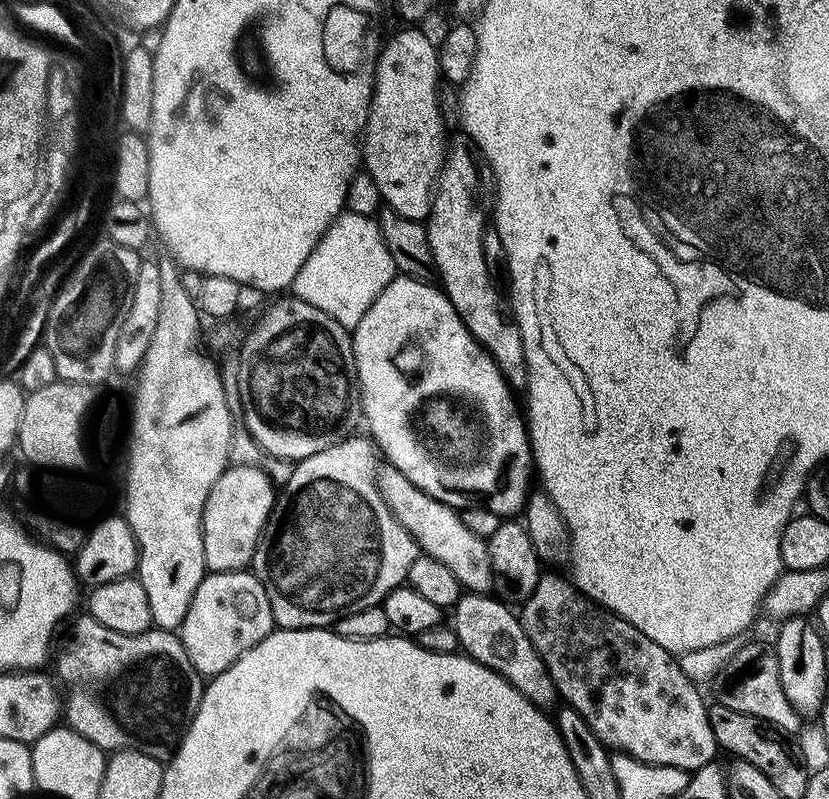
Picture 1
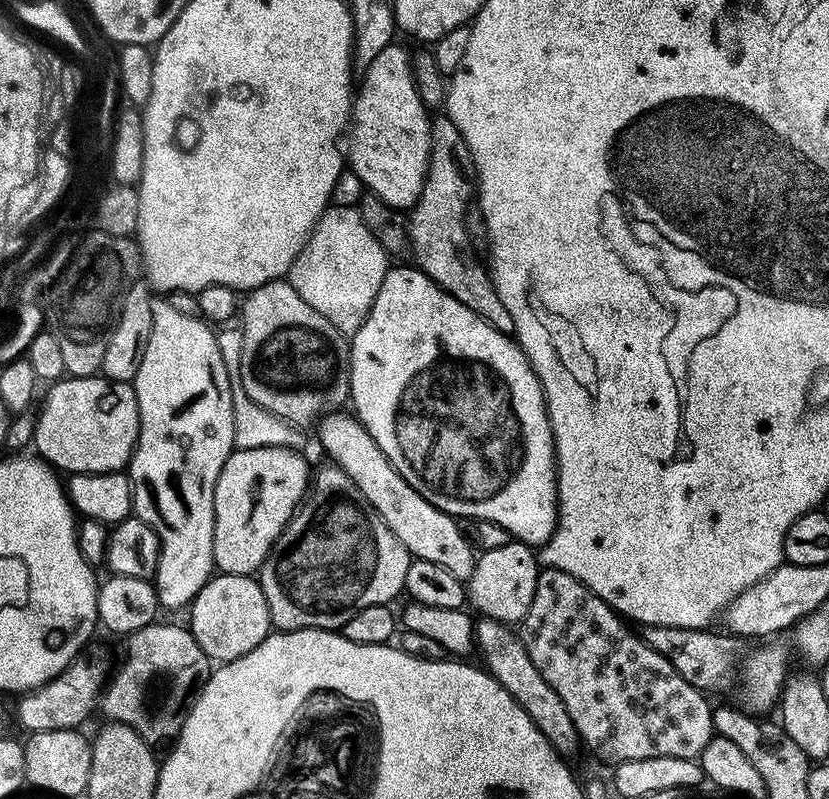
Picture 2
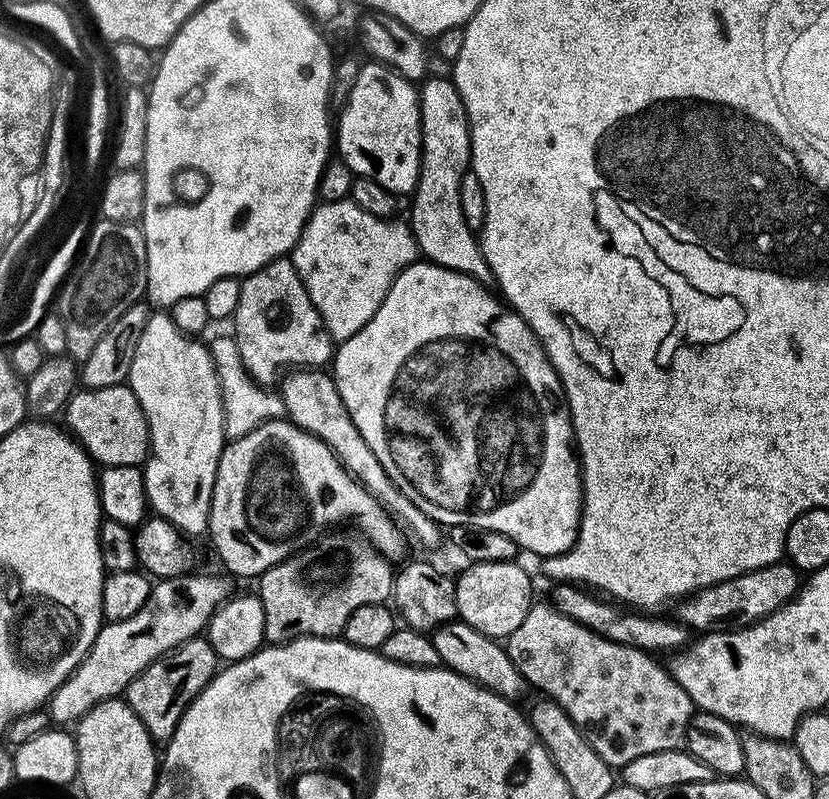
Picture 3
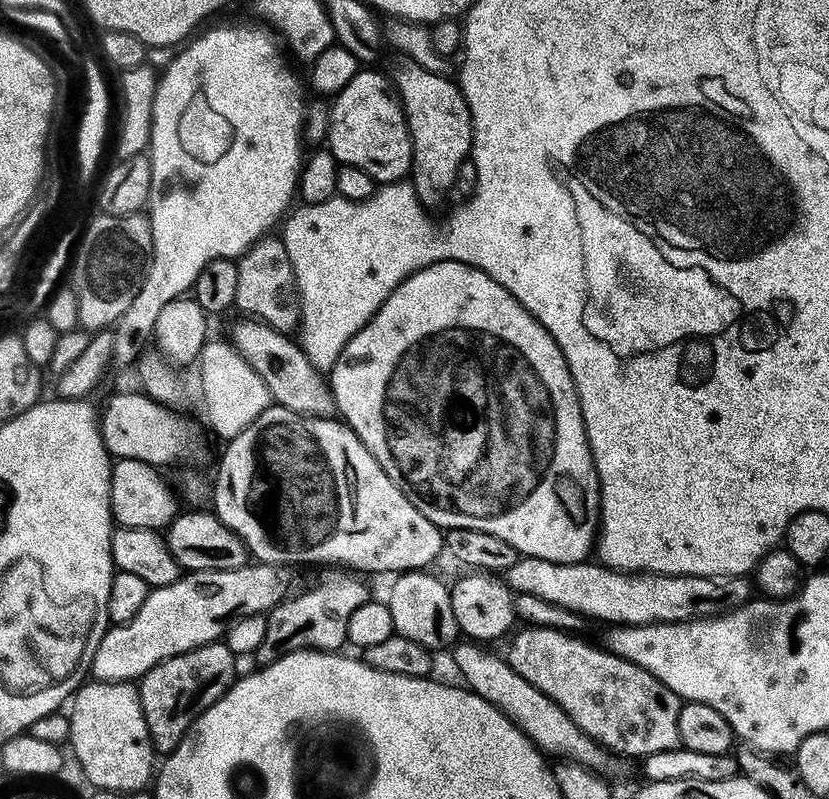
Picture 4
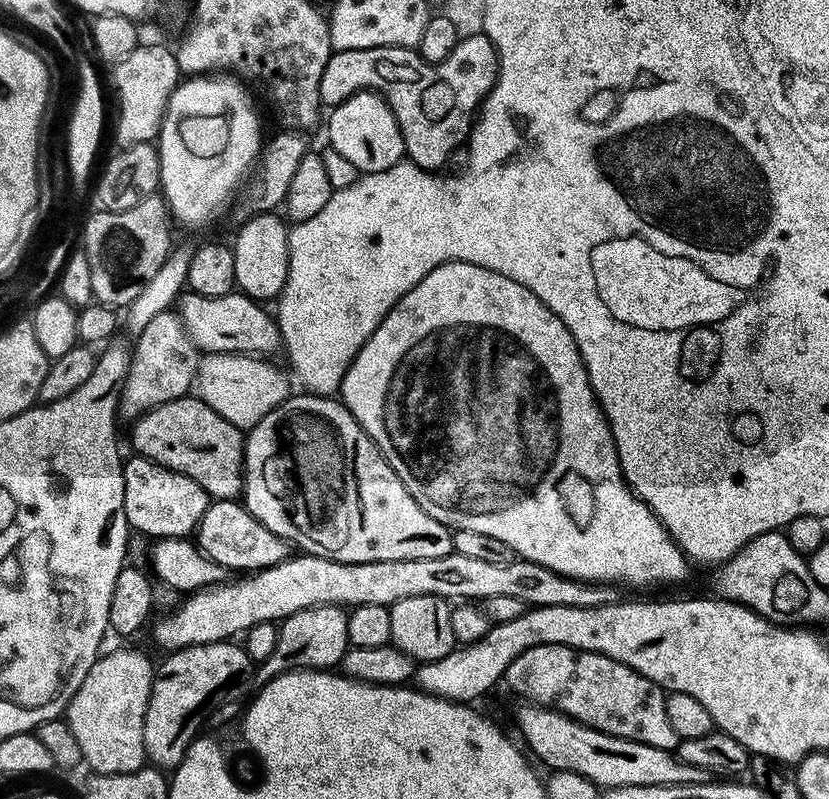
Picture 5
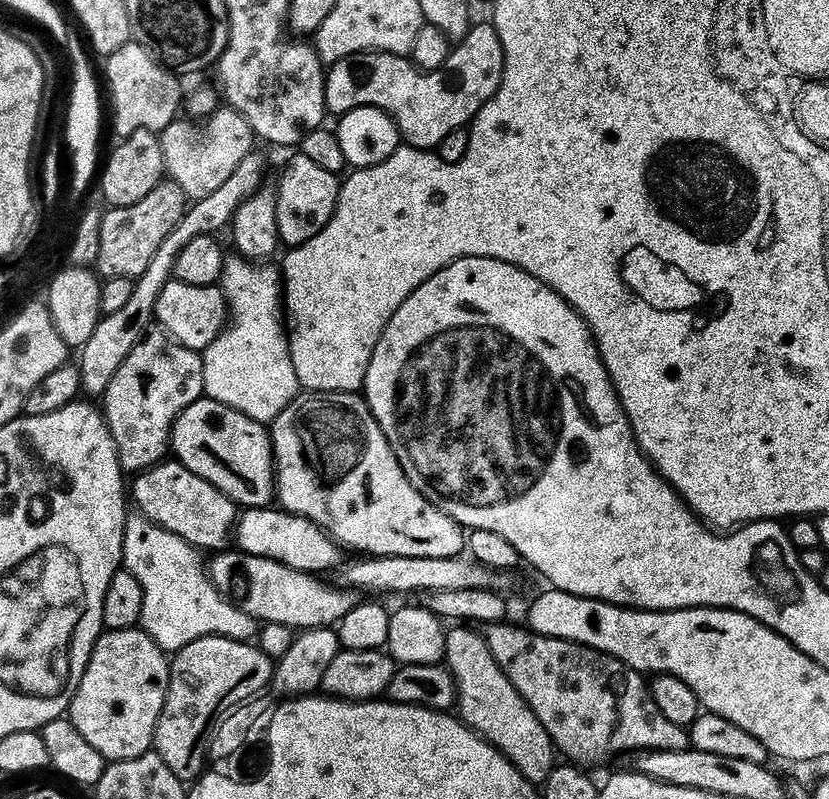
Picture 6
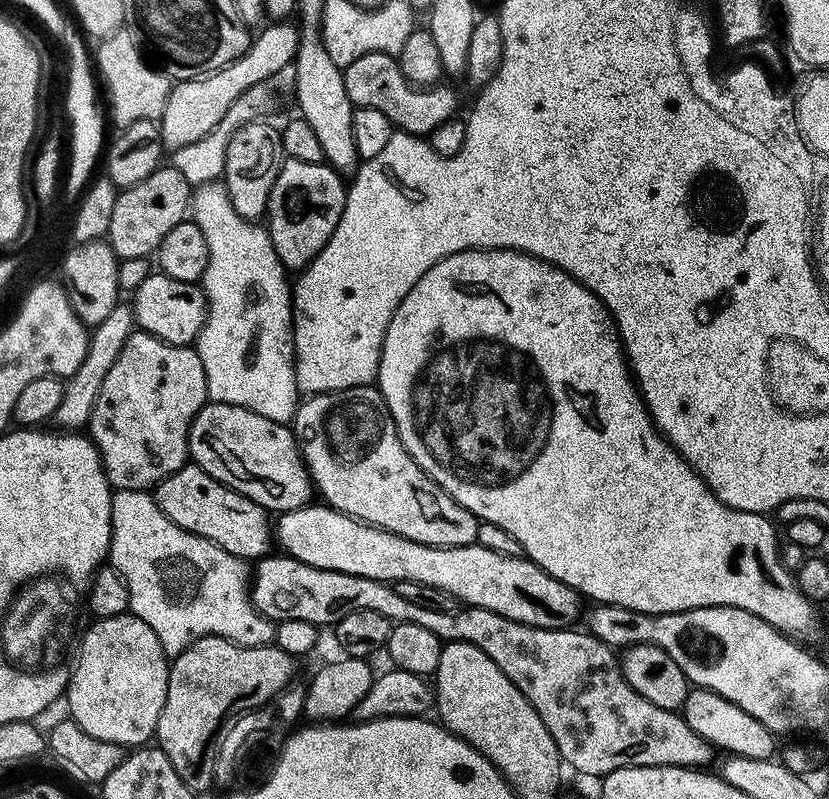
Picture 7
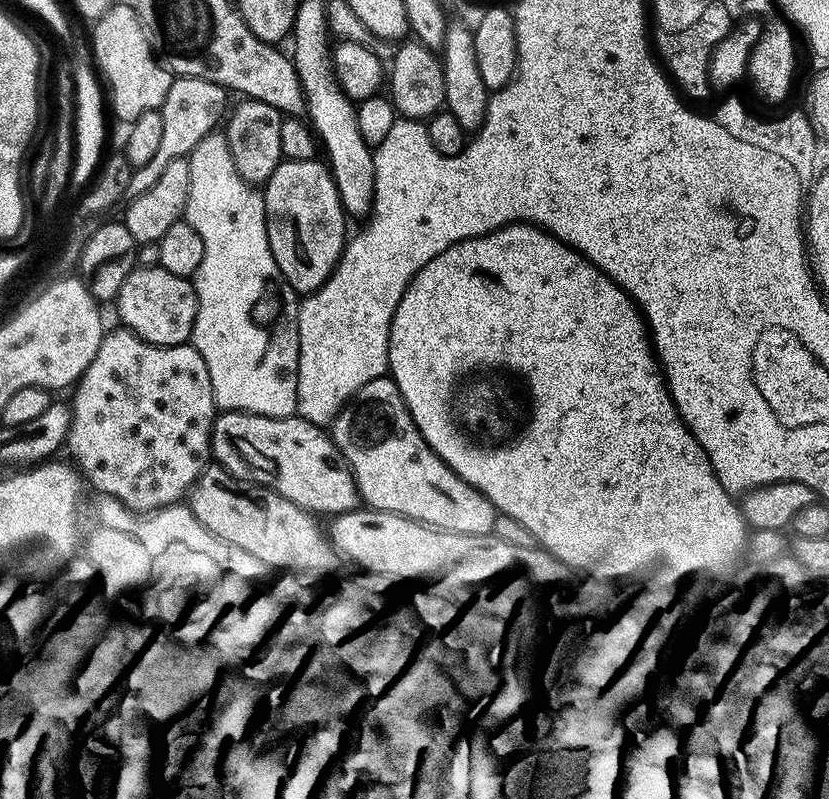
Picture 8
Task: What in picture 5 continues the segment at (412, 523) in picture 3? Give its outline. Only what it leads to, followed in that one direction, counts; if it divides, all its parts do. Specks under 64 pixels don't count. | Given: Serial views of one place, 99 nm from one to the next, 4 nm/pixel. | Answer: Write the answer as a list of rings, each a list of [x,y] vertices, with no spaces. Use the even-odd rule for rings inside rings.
[[[188,290],[179,297],[178,311],[190,338],[196,343],[201,353],[245,353],[255,357],[268,358],[271,352],[280,352],[282,341],[280,339],[280,327],[276,324],[275,315],[268,312],[263,303],[251,300],[239,290],[233,290],[230,294],[218,294],[218,298],[210,298],[206,294]]]

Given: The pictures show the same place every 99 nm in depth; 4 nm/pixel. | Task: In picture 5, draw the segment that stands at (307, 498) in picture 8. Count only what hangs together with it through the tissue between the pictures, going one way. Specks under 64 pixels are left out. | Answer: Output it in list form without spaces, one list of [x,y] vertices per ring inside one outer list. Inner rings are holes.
[[[189,394],[145,412],[131,428],[135,455],[194,478],[212,500],[236,500],[241,493],[245,435],[199,395]]]

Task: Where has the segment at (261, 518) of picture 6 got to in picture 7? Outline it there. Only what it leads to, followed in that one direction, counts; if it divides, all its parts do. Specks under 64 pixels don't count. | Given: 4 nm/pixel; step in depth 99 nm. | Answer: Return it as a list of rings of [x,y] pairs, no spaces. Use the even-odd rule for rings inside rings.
[[[323,502],[309,503],[307,506],[279,513],[274,524],[274,540],[281,544],[283,551],[298,562],[311,568],[334,570],[342,574],[354,574],[371,580],[399,582],[409,580],[415,584],[424,584],[427,588],[435,588],[441,594],[449,592],[465,605],[474,608],[485,608],[494,614],[502,614],[502,618],[522,622],[535,628],[567,628],[574,624],[580,612],[582,597],[576,589],[563,584],[558,578],[546,574],[533,560],[523,554],[507,556],[494,550],[486,550],[478,543],[468,544],[464,548],[432,548],[429,544],[418,544],[407,540],[404,536],[394,535],[373,524],[365,524],[347,516],[336,508],[329,508]]]

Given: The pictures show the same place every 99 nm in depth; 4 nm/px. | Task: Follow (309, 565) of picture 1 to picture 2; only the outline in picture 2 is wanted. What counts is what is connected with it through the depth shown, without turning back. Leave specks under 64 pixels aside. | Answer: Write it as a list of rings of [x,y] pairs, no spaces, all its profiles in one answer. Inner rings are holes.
[[[327,467],[320,468],[317,472],[315,469],[308,486],[308,491],[304,493],[303,500],[296,507],[296,513],[288,519],[288,524],[282,530],[279,538],[273,542],[272,548],[268,552],[268,557],[266,557],[263,566],[258,570],[260,589],[266,598],[266,606],[270,610],[272,627],[282,632],[297,632],[307,628],[340,630],[343,629],[346,622],[350,622],[350,618],[354,618],[354,614],[358,614],[358,610],[366,610],[366,606],[391,605],[393,603],[392,599],[404,592],[406,570],[410,570],[414,559],[406,550],[406,546],[402,546],[402,542],[398,542],[398,538],[394,538],[394,530],[390,530],[390,526],[386,526],[386,522],[382,522],[379,514],[365,502],[363,494],[358,490],[358,486],[354,486],[352,479],[338,467]]]

